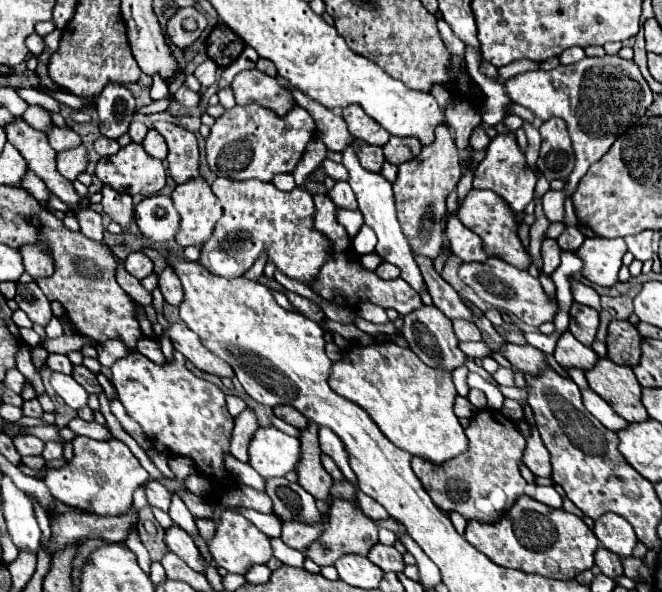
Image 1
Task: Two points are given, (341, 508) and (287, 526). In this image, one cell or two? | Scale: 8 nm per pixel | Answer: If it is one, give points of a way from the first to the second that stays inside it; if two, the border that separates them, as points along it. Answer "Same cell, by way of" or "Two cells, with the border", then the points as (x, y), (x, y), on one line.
Two cells, with the border (305, 553), (307, 551), (307, 546), (310, 546), (315, 540), (318, 540), (318, 537), (322, 536), (322, 533), (325, 531), (325, 523)

